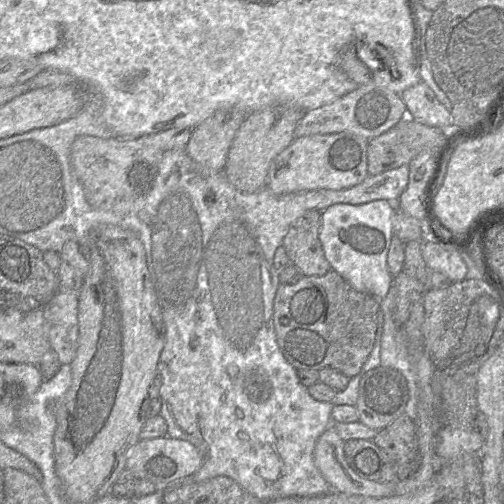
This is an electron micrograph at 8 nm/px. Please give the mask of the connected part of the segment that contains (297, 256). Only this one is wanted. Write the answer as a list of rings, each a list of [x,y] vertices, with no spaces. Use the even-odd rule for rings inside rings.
[[[310,210],[295,220],[282,241],[282,247],[304,276],[323,276],[331,270],[320,240],[321,212]]]

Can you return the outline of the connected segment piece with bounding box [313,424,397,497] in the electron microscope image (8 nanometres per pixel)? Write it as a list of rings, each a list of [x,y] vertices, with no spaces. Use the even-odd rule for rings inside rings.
[[[331,424],[314,449],[314,463],[334,492],[366,497],[396,495],[397,482],[378,483],[361,478],[353,471],[345,459],[344,445],[345,441]]]

